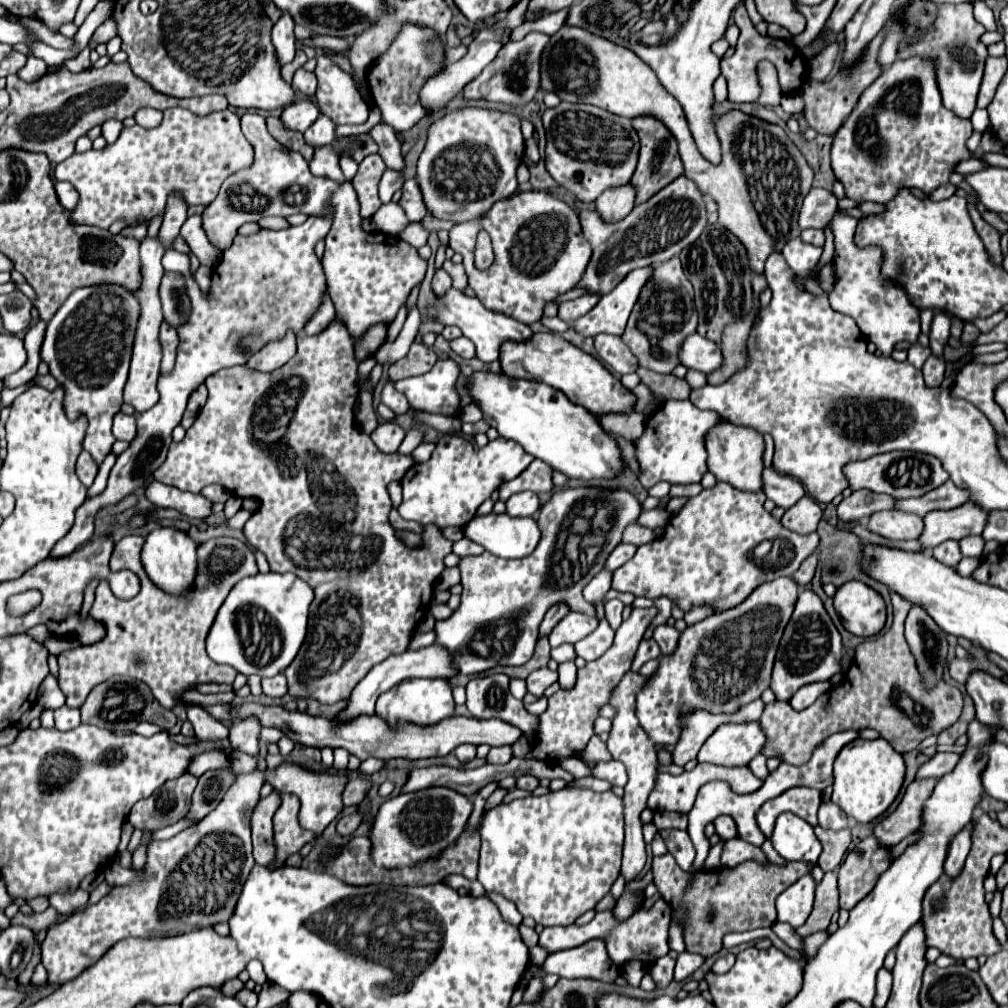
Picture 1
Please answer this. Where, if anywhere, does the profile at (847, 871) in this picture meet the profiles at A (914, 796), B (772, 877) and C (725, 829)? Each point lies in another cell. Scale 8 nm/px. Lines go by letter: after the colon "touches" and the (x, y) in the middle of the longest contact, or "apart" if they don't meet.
A: touches (878, 843)
B: apart
C: apart

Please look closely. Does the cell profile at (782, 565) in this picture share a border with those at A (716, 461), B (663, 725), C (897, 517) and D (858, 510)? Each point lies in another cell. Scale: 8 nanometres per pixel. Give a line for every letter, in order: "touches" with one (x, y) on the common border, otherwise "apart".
A: touches (736, 487)
B: touches (752, 591)
C: apart
D: apart

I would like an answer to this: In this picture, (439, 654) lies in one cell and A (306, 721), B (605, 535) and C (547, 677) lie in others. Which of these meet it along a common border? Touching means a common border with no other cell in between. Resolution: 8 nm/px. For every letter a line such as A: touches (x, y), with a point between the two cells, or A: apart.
A: touches (353, 718)
B: touches (450, 654)
C: apart

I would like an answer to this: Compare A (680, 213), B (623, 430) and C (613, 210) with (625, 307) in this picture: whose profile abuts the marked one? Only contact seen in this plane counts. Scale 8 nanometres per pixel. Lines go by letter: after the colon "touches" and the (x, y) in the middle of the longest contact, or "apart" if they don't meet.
A: touches (625, 276)
B: apart
C: apart

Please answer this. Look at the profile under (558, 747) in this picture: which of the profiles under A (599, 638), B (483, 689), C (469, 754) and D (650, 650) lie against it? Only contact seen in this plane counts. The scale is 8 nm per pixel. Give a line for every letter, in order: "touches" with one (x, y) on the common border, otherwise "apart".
A: touches (606, 651)
B: touches (538, 727)
C: apart
D: touches (635, 654)

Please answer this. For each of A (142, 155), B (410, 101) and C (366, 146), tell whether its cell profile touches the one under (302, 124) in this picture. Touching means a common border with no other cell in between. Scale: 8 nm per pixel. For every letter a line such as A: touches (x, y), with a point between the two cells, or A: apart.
A: apart
B: apart
C: apart

